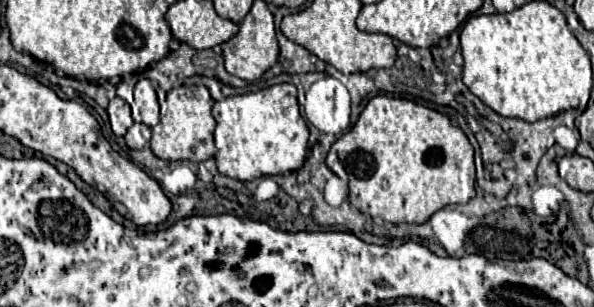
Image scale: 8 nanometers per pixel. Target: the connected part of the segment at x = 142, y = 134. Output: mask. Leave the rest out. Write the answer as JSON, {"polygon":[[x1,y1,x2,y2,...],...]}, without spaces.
{"polygon":[[132,124,128,134,124,136,128,148,132,150,142,150,150,142,150,128,146,124]]}

